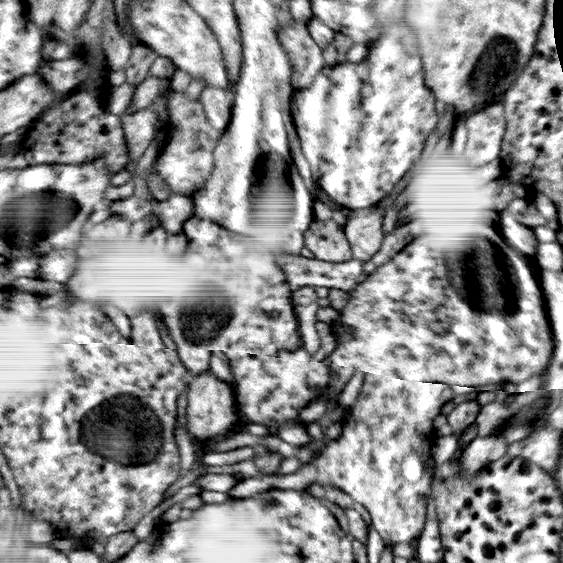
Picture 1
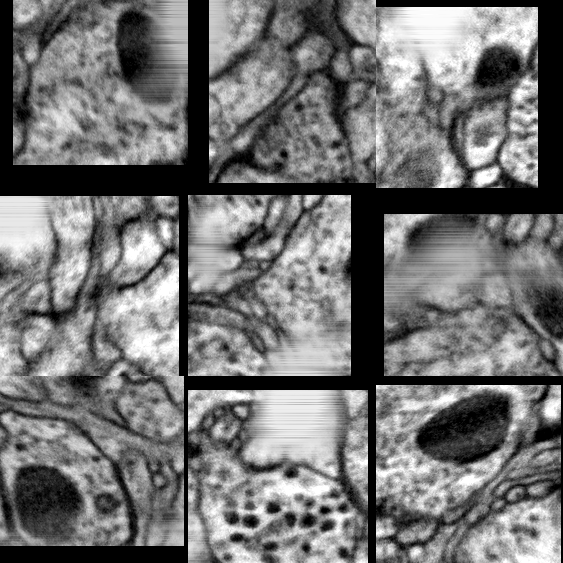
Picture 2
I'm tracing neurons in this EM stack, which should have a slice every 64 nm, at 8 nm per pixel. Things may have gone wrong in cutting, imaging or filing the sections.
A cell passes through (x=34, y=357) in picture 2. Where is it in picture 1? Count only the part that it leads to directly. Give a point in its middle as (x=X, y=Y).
(x=217, y=103)

